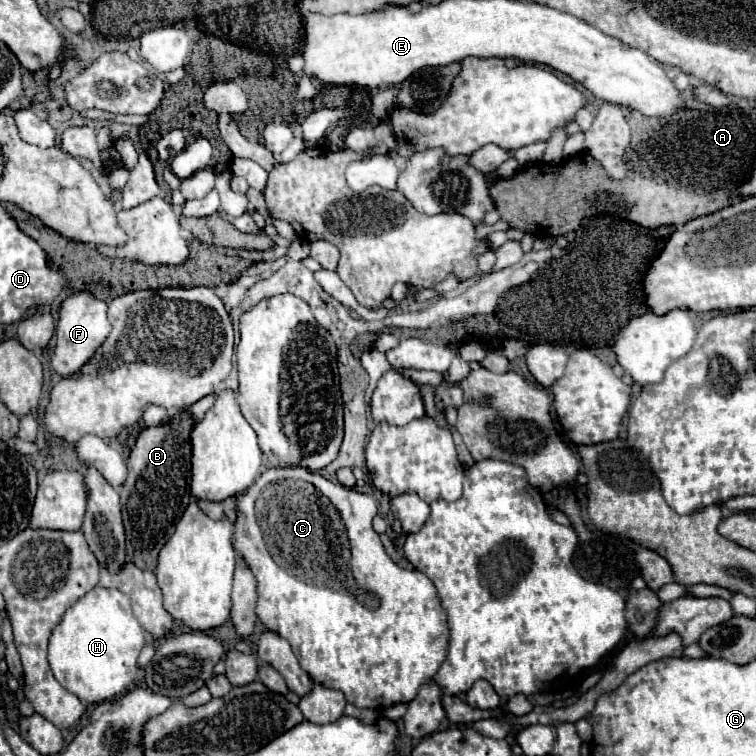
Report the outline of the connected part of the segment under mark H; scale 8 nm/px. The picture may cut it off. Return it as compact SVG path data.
M96 586L72 604L52 628L48 662L54 678L80 700L104 702L122 696L138 674L136 660L144 646L144 630L132 614L128 596L116 588Z

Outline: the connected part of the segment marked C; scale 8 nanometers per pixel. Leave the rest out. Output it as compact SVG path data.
M292 466L292 468L270 468L260 474L260 478L240 496L236 502L238 506L238 516L236 516L236 530L232 538L234 550L240 554L244 564L252 570L256 578L256 594L258 594L258 604L256 604L256 614L258 620L264 624L266 630L276 632L278 636L286 638L292 646L292 652L296 654L300 666L312 676L314 682L324 684L334 690L342 690L346 700L356 704L358 708L372 708L372 710L384 710L392 704L400 702L410 702L416 698L418 688L426 682L432 680L440 664L444 662L446 656L446 646L448 646L448 630L446 630L446 616L444 610L440 608L438 602L438 592L430 578L418 570L404 570L396 566L390 556L384 552L384 546L380 542L380 536L372 528L372 518L378 512L378 504L372 496L356 492L352 488L346 488L342 484L332 484L320 474L308 472L308 468Z

